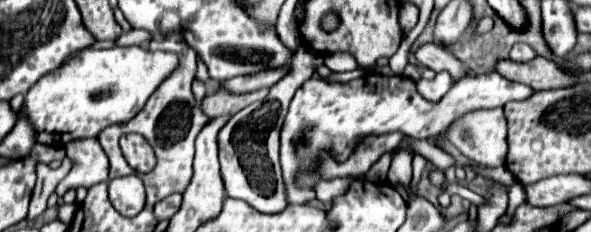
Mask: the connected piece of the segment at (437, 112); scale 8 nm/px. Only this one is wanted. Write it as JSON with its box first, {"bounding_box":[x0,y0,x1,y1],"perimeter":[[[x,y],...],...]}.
{"bounding_box":[281,72,535,204],"perimeter":[[[493,72],[493,74],[479,74],[479,76],[465,76],[459,82],[455,82],[455,86],[439,100],[439,102],[431,102],[425,100],[417,88],[415,82],[405,78],[405,76],[383,76],[383,74],[369,74],[365,78],[359,80],[351,80],[347,84],[341,82],[327,82],[323,78],[309,78],[293,96],[289,112],[285,116],[283,128],[281,128],[281,168],[283,168],[283,176],[285,176],[285,188],[287,188],[287,202],[289,204],[303,204],[305,200],[313,200],[313,190],[299,190],[295,188],[295,176],[299,170],[307,168],[311,164],[311,160],[317,156],[319,150],[331,150],[335,154],[337,160],[345,160],[351,152],[353,146],[357,144],[359,138],[367,136],[367,134],[389,134],[389,132],[405,132],[413,138],[429,138],[445,128],[449,128],[449,124],[453,124],[457,118],[461,118],[467,112],[479,110],[479,108],[497,108],[497,106],[505,106],[509,100],[523,100],[525,96],[531,96],[535,90],[531,90],[525,84],[517,84],[517,82],[509,82],[505,80],[501,74]]]}

